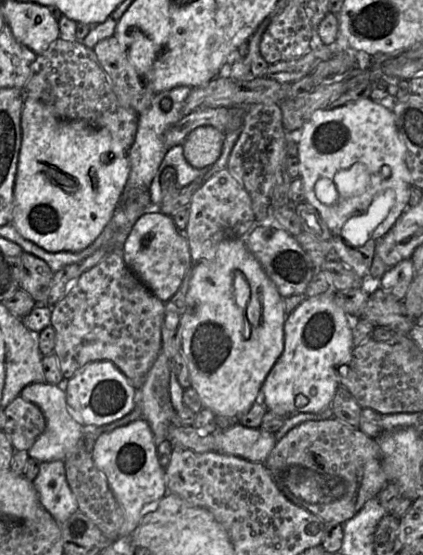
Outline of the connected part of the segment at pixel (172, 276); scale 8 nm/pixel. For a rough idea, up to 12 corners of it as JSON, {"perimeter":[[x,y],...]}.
{"perimeter":[[151,206],[122,246],[134,274],[163,302],[193,261],[169,215]]}

